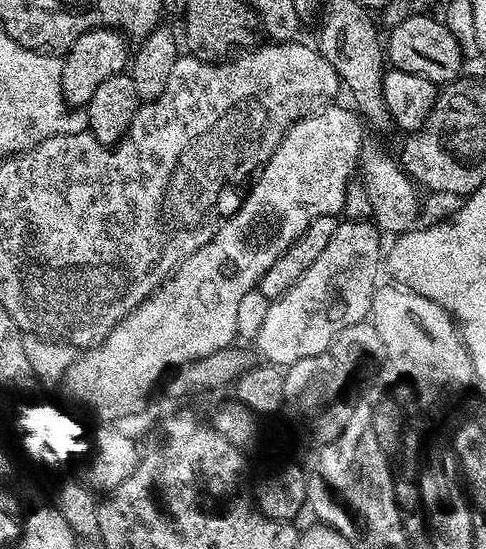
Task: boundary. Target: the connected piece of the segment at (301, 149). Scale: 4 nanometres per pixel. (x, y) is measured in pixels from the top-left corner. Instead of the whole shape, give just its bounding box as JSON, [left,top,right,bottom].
[63,104,366,424]

